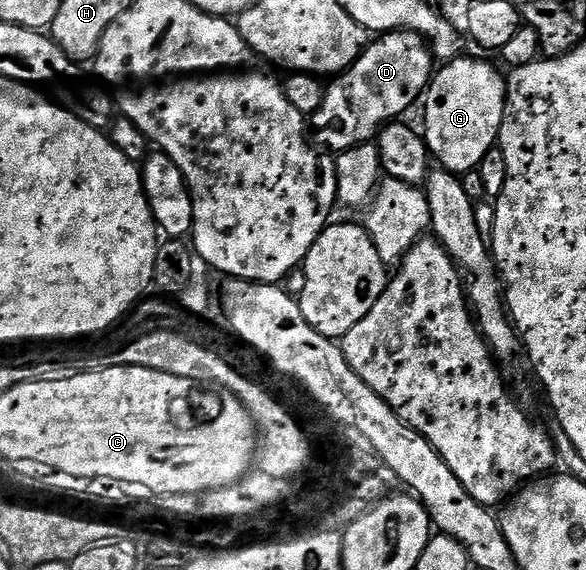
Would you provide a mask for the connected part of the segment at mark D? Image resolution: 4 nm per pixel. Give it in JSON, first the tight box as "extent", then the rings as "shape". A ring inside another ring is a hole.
{"extent":[309,31,433,153],"shape":[[[388,31],[372,38],[359,54],[359,60],[326,84],[321,109],[309,116],[309,135],[315,146],[338,153],[372,142],[388,123],[403,117],[418,99],[420,102],[421,96],[427,90],[427,84],[433,78],[431,63],[433,64],[433,56],[430,46],[415,31]]]}

